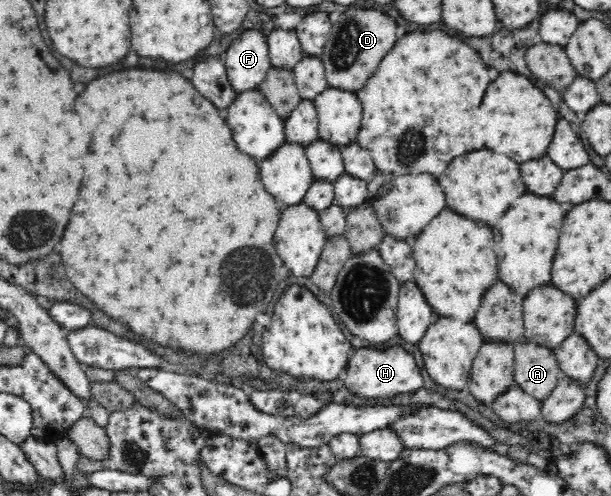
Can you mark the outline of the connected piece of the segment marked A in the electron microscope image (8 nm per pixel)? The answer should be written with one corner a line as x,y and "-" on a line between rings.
526,340
515,346
513,355
516,385
526,395
544,401
563,376
555,353
545,346

